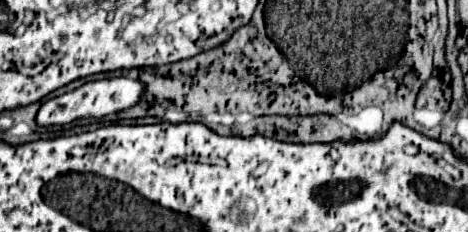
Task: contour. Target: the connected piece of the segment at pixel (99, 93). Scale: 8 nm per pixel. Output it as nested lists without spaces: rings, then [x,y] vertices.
[[[127,76],[119,78],[105,78],[105,80],[93,80],[83,84],[81,88],[67,92],[63,96],[47,100],[39,112],[37,112],[37,124],[39,126],[63,126],[79,118],[103,118],[127,108],[133,108],[145,94],[145,84],[141,80],[131,80]]]

